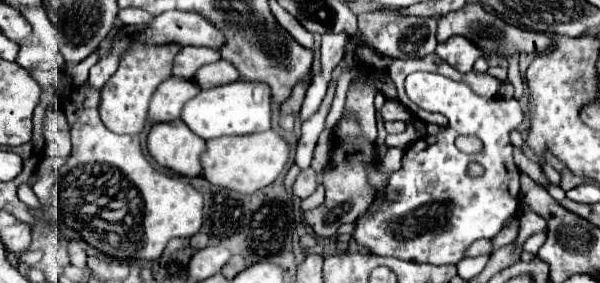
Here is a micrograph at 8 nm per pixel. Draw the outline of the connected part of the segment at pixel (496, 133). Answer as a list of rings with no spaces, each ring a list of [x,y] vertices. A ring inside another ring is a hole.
[[[414,72],[406,78],[408,98],[422,109],[443,113],[448,118],[446,130],[436,136],[418,138],[404,154],[402,168],[394,172],[388,180],[390,184],[402,184],[398,202],[384,202],[384,206],[372,216],[360,216],[352,238],[380,256],[394,256],[410,262],[430,262],[430,264],[456,264],[464,258],[464,250],[478,238],[494,238],[506,222],[518,216],[520,206],[520,170],[514,164],[514,144],[510,132],[524,122],[524,110],[518,100],[504,98],[484,98],[478,96],[468,84],[456,82],[452,78],[432,74],[432,72]],[[456,134],[478,136],[484,142],[484,154],[462,154],[456,146]],[[470,162],[478,162],[484,168],[484,174],[474,178],[468,174]]]

